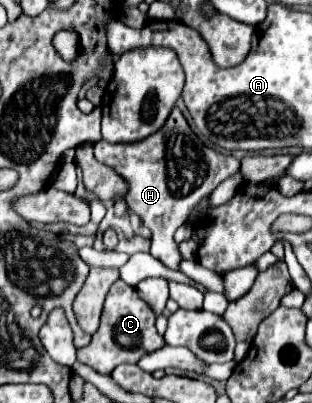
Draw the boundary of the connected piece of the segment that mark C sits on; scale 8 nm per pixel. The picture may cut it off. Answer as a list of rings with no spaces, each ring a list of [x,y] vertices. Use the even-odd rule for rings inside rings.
[[[117,280],[105,298],[101,326],[93,334],[91,344],[77,350],[77,360],[91,366],[99,374],[111,374],[119,364],[137,364],[143,354],[155,352],[163,346],[165,340],[155,330],[155,314],[151,306],[139,298],[133,286],[127,286],[123,280]]]

